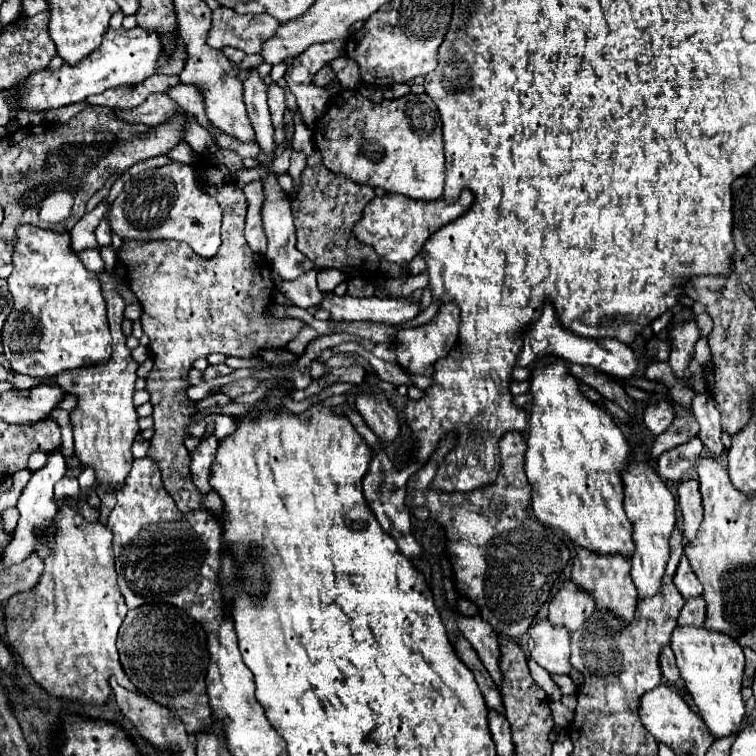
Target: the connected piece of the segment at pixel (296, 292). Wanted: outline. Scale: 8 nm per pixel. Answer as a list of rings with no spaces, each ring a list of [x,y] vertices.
[[[310,270],[292,282],[282,282],[280,292],[300,308],[314,308],[320,304],[322,292],[316,288],[316,272]]]

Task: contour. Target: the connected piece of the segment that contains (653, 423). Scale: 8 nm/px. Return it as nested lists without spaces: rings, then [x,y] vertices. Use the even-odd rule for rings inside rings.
[[[660,400],[654,406],[648,406],[644,412],[644,424],[654,432],[654,434],[662,434],[668,430],[668,426],[674,420],[674,410],[670,400]]]

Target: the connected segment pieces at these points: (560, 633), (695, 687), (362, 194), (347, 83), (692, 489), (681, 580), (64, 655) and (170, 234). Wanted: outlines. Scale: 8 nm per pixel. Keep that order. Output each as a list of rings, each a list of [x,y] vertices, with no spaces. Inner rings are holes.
[[[540,620],[528,630],[530,656],[548,672],[570,674],[570,632],[564,626],[552,626],[548,620]]]
[[[676,626],[670,638],[670,648],[674,650],[680,676],[700,708],[704,724],[716,738],[734,734],[740,728],[746,712],[740,694],[744,674],[742,646],[734,638],[728,638],[728,634],[716,634],[716,630],[708,630],[704,626]]]
[[[324,164],[306,166],[300,176],[298,194],[292,198],[292,212],[296,222],[298,250],[320,268],[336,268],[348,278],[376,280],[380,276],[380,256],[352,234],[354,224],[362,218],[364,206],[376,196],[372,186],[362,186],[344,178],[342,174],[332,174]]]
[[[340,56],[340,58],[336,58],[330,66],[332,66],[336,78],[340,80],[342,88],[356,90],[356,88],[360,86],[360,72],[358,72],[356,62],[352,62],[352,58],[348,58],[348,56]]]
[[[696,478],[682,480],[682,484],[678,486],[678,504],[684,518],[684,536],[686,540],[694,540],[702,522],[702,502]]]
[[[682,556],[680,564],[678,564],[678,570],[674,574],[674,584],[676,584],[676,588],[680,590],[680,594],[684,598],[694,598],[694,596],[700,596],[702,594],[702,586],[698,582],[696,574],[692,572],[686,556]]]
[[[90,488],[80,490],[80,498],[70,496],[68,504],[58,506],[56,516],[50,520],[50,526],[54,526],[52,540],[48,540],[46,532],[40,530],[34,532],[38,536],[38,544],[34,552],[44,562],[44,572],[32,590],[14,594],[6,602],[4,616],[6,616],[6,640],[18,650],[24,666],[30,670],[30,674],[38,684],[42,684],[50,694],[58,698],[104,704],[112,692],[108,680],[114,674],[114,666],[118,666],[120,686],[128,690],[136,690],[136,686],[124,674],[116,650],[116,634],[128,608],[124,604],[124,596],[120,594],[116,582],[112,532],[100,522],[84,520],[78,502],[80,500],[88,502],[88,498],[90,498]]]
[[[168,162],[162,168],[144,170],[130,178],[122,194],[114,200],[108,220],[112,232],[120,238],[180,240],[190,244],[190,248],[204,258],[212,258],[220,248],[222,208],[212,196],[200,190],[194,180],[192,166],[188,164]]]

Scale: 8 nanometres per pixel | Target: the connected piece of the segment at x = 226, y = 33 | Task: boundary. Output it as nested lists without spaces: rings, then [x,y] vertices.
[[[220,6],[212,14],[212,28],[208,34],[208,44],[218,50],[232,46],[232,48],[244,50],[246,54],[260,54],[260,46],[268,38],[272,38],[272,34],[276,34],[278,26],[280,24],[270,14],[262,14],[258,18],[250,14],[240,16],[234,10]]]

